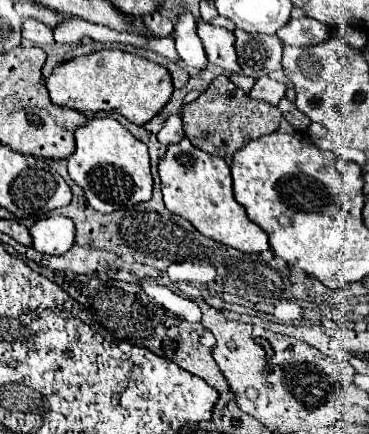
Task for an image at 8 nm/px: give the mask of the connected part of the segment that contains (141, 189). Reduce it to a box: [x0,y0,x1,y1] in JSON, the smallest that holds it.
[67,118,153,212]

